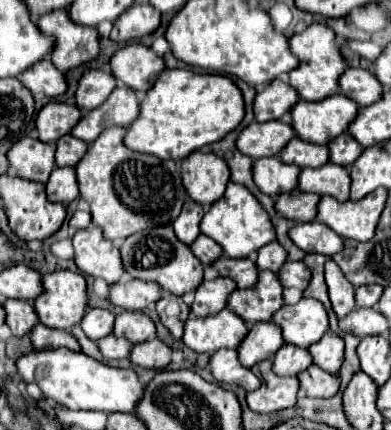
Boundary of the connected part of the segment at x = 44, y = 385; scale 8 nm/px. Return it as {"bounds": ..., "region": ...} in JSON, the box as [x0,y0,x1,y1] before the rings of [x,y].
{"bounds":[17,350,145,414],"region":[[[33,350],[17,360],[17,370],[27,384],[37,384],[45,398],[53,398],[71,410],[99,410],[105,414],[133,412],[145,388],[133,368],[111,368],[83,352],[73,350]]]}

